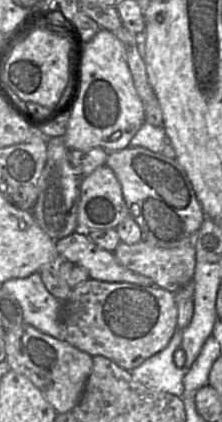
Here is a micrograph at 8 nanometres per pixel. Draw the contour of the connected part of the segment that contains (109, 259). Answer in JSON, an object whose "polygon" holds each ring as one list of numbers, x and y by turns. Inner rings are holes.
{"polygon":[[74,232,55,240,55,245,60,259,82,266,91,279,154,286,150,278,119,264,113,252,96,245,87,234]]}

